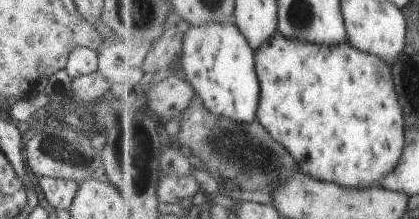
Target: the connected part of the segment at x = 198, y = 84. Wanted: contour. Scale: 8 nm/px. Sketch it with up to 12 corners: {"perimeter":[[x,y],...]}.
{"perimeter":[[232,21],[192,26],[177,67],[211,113],[258,120],[256,51]]}

